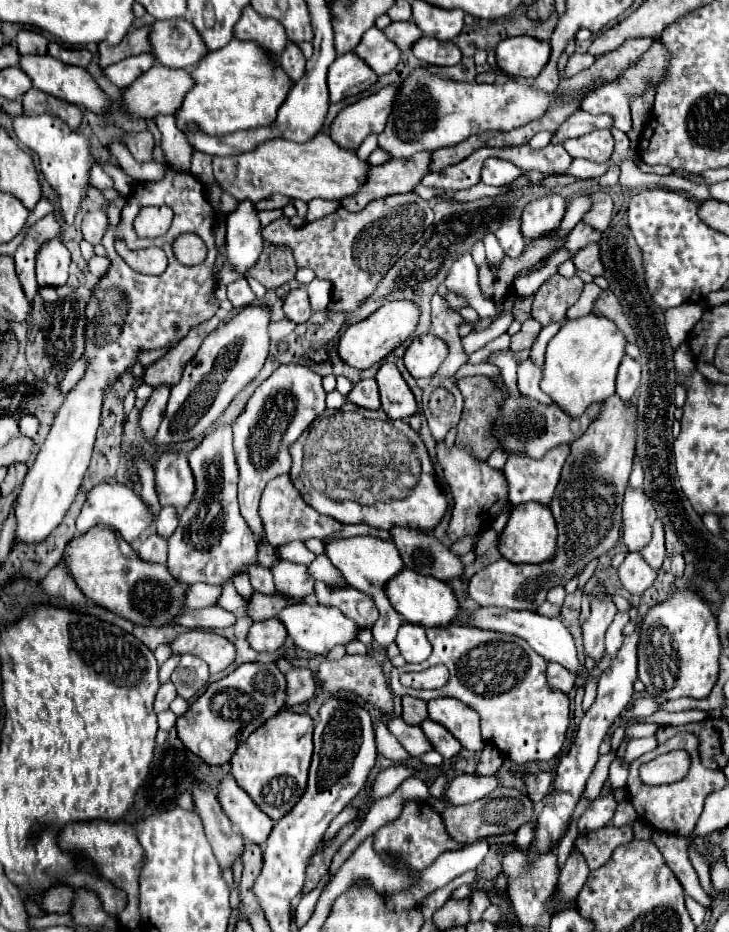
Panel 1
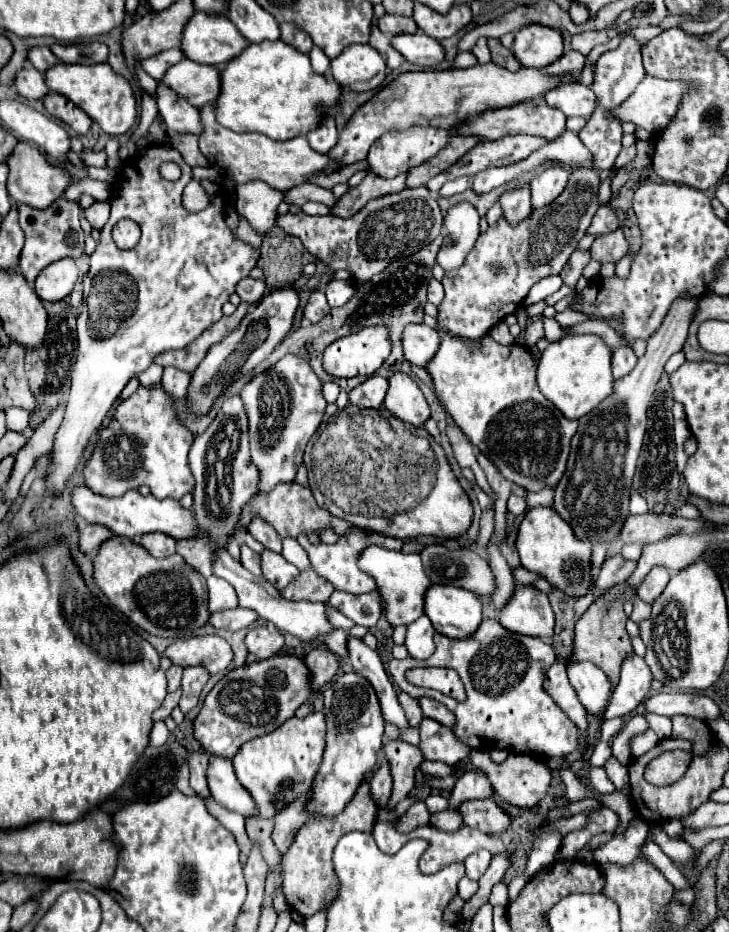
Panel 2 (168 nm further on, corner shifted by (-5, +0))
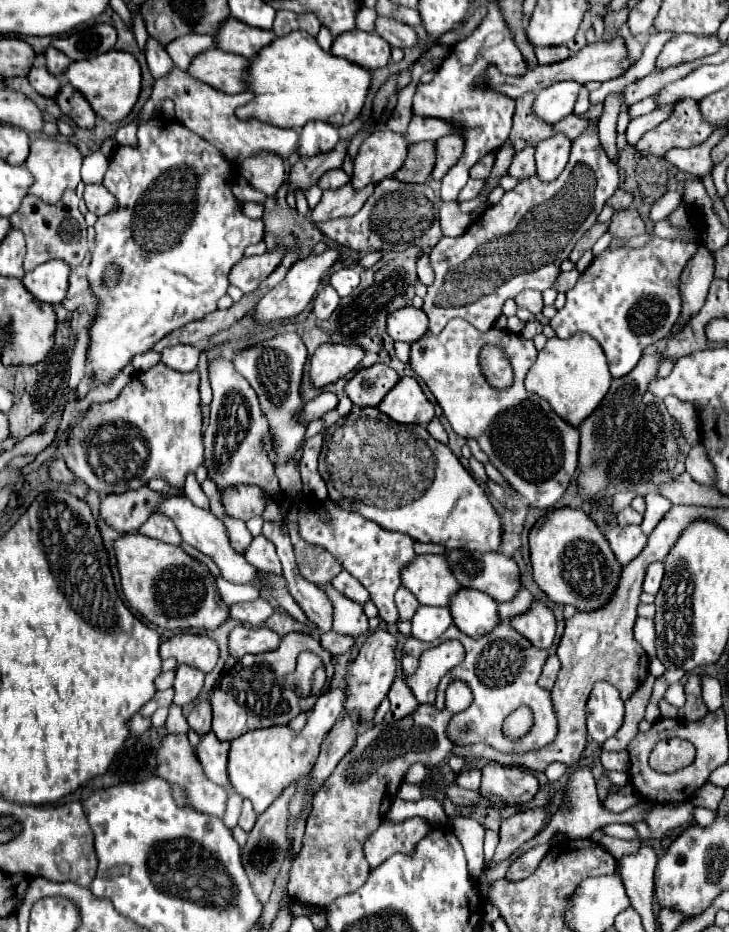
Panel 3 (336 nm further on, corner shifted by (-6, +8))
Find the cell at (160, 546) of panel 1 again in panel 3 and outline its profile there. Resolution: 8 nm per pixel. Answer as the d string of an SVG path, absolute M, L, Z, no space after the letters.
M151 515L141 527L139 531L147 537L153 537L157 541L169 543L169 545L181 545L181 535L177 533L177 527L173 525L173 521L169 521L169 517L161 517L161 515Z

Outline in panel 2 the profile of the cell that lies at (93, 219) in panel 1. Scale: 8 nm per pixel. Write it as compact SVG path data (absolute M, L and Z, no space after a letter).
M96 201L84 211L84 215L94 229L102 229L110 217L110 203L108 201Z

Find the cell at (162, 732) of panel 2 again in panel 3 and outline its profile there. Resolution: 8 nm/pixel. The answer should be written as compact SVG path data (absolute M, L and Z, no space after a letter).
M139 713L133 715L133 719L129 721L129 729L131 729L133 735L141 735L141 733L145 733L149 727L151 727L151 719L149 719L149 717L141 717Z

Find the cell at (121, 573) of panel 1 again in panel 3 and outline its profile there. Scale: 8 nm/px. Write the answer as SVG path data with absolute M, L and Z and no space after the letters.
M125 533L115 539L113 547L123 595L147 621L163 629L217 629L229 617L229 607L217 593L215 577L181 547L155 541L141 533Z

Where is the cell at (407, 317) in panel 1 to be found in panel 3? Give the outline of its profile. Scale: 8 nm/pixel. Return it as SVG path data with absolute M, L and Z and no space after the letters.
M325 343L311 357L311 383L325 387L351 373L365 357L365 349L357 343Z

